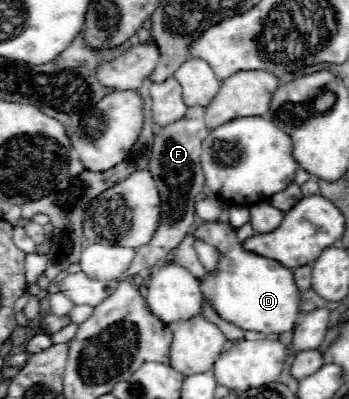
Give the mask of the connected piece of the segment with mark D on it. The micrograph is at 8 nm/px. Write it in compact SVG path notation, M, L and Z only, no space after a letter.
M203 222L195 228L195 240L211 244L221 254L217 268L207 272L201 280L201 292L205 302L223 320L239 326L241 330L263 334L281 334L295 328L299 318L299 290L289 268L283 268L277 260L245 250L237 240L237 230L229 222Z

